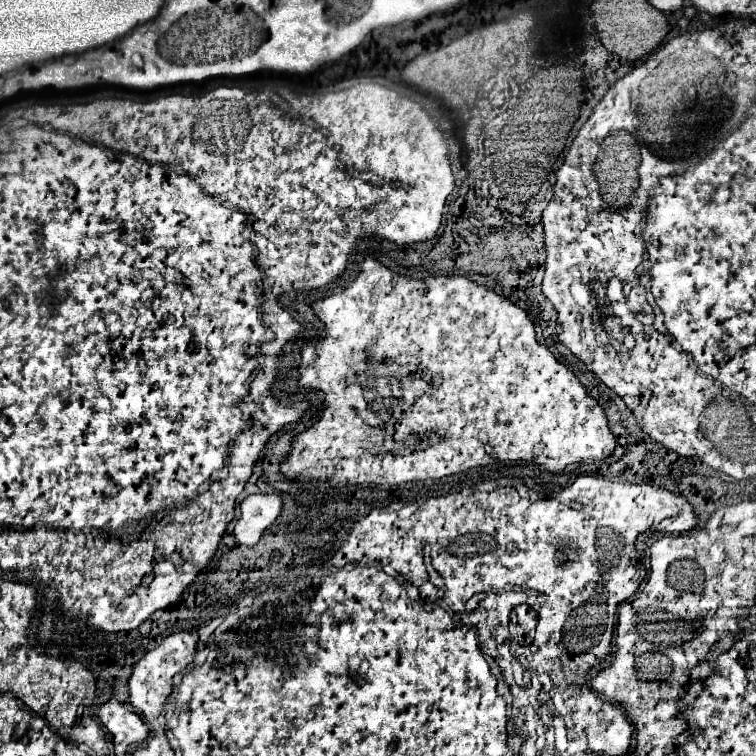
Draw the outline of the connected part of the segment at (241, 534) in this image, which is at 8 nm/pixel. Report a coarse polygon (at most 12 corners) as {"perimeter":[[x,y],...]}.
{"perimeter":[[251,494],[241,500],[233,530],[255,546],[283,506],[279,494]]}

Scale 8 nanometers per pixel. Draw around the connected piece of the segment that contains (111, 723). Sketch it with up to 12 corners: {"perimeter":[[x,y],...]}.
{"perimeter":[[109,698],[97,716],[115,744],[139,744],[147,726]]}

